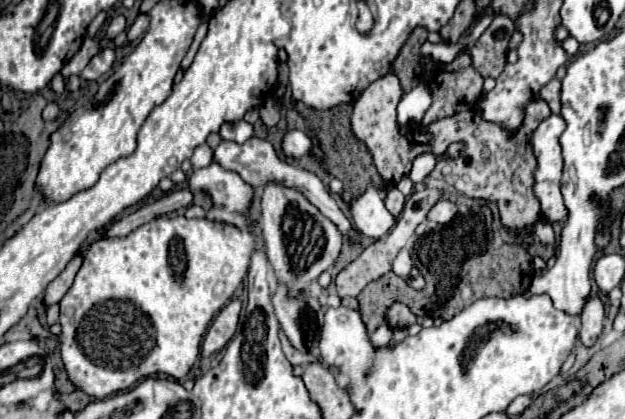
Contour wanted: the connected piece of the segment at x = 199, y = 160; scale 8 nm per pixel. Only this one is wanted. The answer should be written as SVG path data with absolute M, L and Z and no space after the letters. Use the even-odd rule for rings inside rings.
M206 143L200 145L200 147L196 147L196 151L194 151L192 159L190 159L190 163L192 163L194 169L198 169L198 167L208 167L212 161L214 161L214 149L208 147Z

